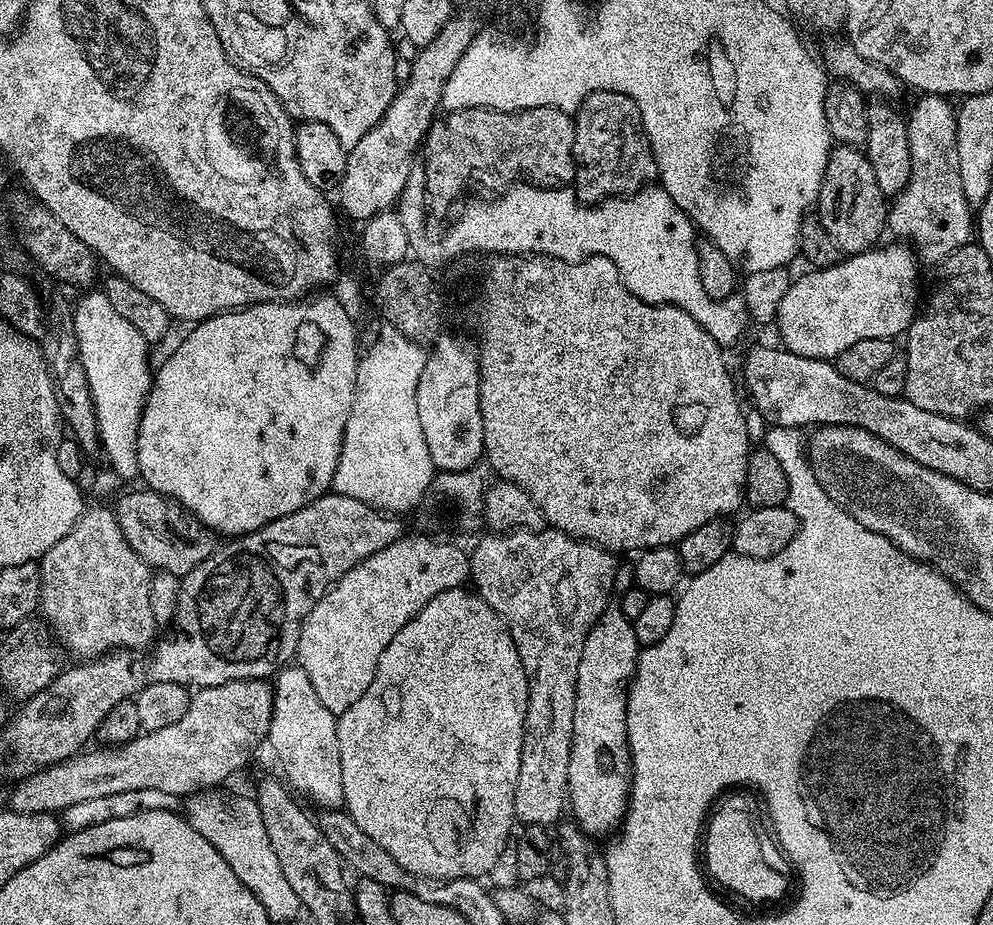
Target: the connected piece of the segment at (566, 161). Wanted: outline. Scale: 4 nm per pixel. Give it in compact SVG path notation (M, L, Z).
M463 108L434 119L422 145L422 175L427 207L436 212L450 207L471 184L496 188L492 190L504 190L517 182L541 188L567 185L574 176L572 121L573 117L569 113L557 108L523 108L517 112L503 112L493 108Z

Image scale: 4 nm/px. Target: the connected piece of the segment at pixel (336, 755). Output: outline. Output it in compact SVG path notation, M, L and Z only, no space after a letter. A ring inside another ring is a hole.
M298 664L282 668L274 682L275 708L267 741L285 772L285 779L295 791L308 794L320 804L319 807L339 809L344 803L344 795L337 715L319 701L310 678Z

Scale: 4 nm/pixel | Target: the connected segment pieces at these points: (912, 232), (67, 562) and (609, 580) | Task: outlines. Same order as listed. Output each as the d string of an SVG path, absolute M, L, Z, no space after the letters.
M927 94L919 97L920 101L912 108L912 113L907 113L908 137L910 138L910 182L906 182L906 186L891 201L888 210L887 227L893 232L893 237L899 238L901 241L907 242L914 249L917 257L921 261L933 260L939 262L948 256L954 250L958 250L958 246L969 243L974 236L974 208L966 202L966 194L962 194L962 180L958 178L958 133L956 131L956 108L953 107L945 97L929 96Z
M89 507L79 522L62 539L54 542L54 546L50 546L39 566L39 611L65 653L73 652L81 661L94 660L121 648L144 650L157 639L158 625L150 610L153 569L132 549L130 542L126 542L111 507Z
M545 526L539 530L518 528L511 532L487 533L470 552L470 580L478 595L500 615L508 625L514 646L522 658L528 679L528 709L524 723L522 758L518 770L518 786L512 794L512 810L521 825L551 826L566 812L568 771L574 734L574 698L578 678L578 658L586 634L609 607L612 587L616 584L617 557L591 540L577 540L557 528Z

